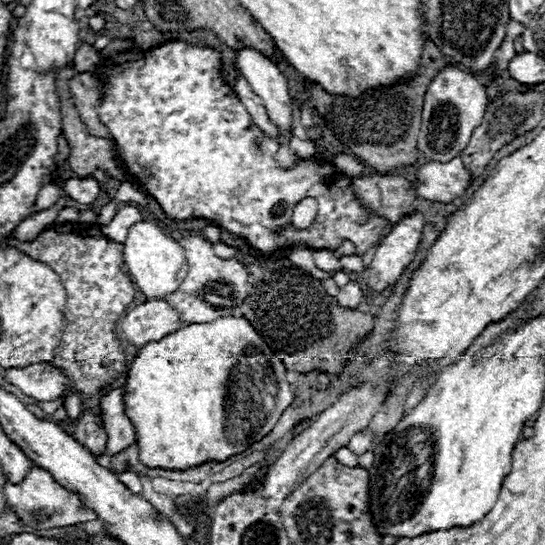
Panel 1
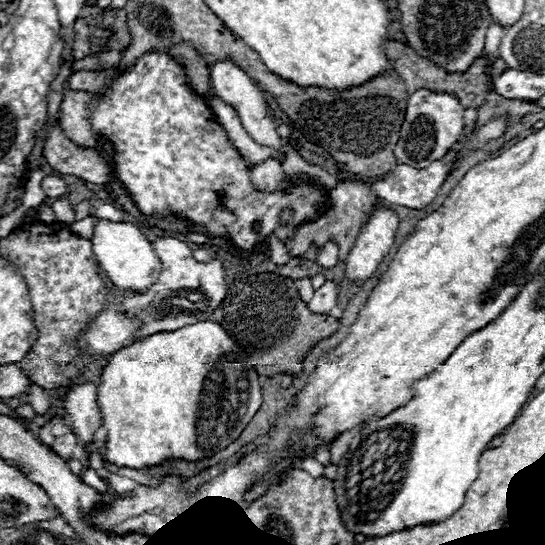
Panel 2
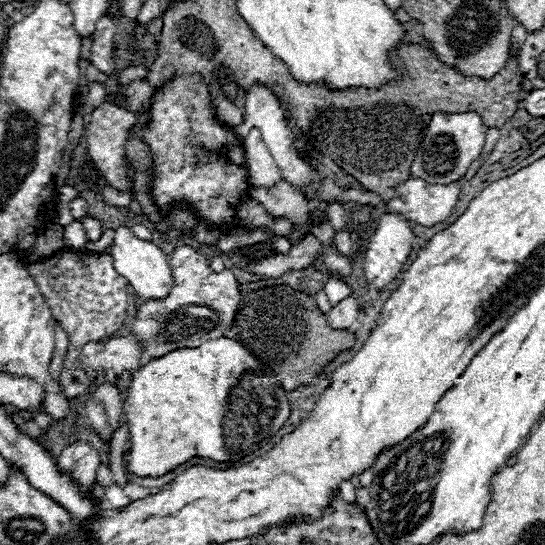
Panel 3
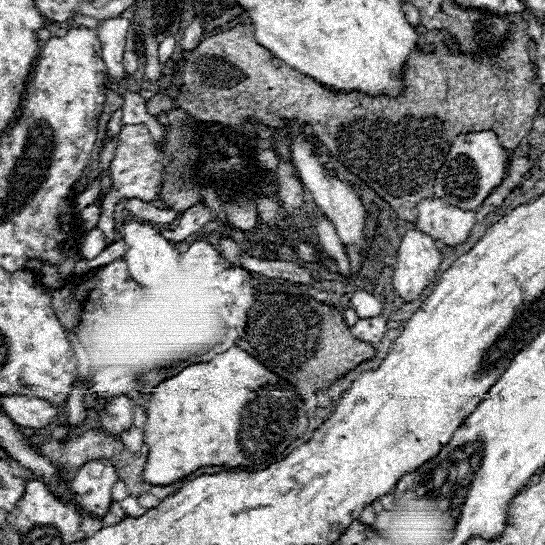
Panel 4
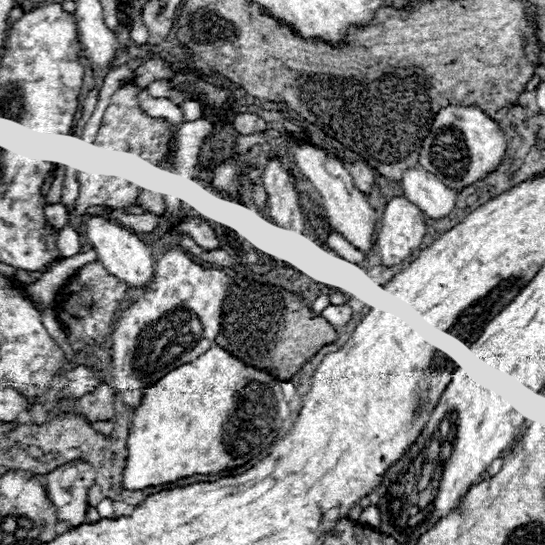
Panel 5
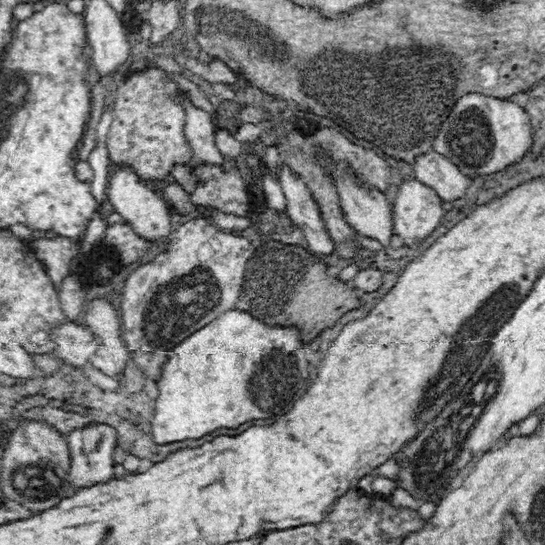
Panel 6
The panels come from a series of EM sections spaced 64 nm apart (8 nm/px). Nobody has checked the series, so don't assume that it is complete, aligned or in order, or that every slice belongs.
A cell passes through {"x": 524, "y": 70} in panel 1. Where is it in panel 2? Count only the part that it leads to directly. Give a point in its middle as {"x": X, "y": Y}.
{"x": 512, "y": 85}

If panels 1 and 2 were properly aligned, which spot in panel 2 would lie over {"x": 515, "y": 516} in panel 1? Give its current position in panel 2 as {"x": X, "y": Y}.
{"x": 478, "y": 521}

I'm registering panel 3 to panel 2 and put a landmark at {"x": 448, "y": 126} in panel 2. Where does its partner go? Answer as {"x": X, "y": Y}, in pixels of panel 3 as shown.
{"x": 468, "y": 139}

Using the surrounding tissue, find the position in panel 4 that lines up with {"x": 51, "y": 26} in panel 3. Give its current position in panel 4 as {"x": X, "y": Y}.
{"x": 82, "y": 48}

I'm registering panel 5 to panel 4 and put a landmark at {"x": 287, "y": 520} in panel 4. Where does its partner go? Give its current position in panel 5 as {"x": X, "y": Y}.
{"x": 274, "y": 523}

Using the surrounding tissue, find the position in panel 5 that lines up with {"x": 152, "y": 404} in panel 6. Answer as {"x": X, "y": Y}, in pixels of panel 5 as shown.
{"x": 129, "y": 445}

